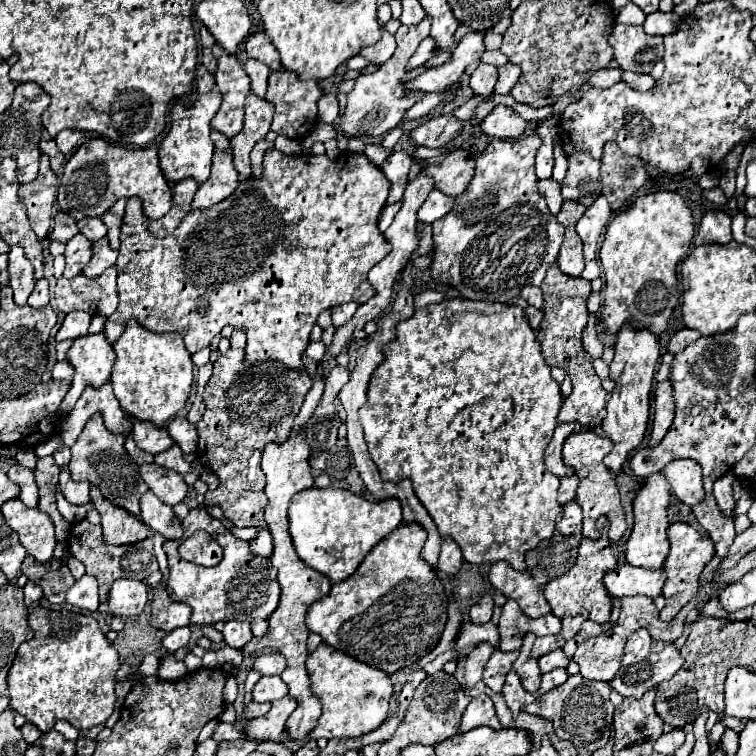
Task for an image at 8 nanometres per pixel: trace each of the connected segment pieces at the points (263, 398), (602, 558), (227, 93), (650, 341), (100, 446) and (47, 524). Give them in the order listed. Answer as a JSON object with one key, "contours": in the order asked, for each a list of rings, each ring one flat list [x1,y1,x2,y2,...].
{"contours":[[[234,329,230,337,230,349,220,355,214,361,214,373,204,389,204,405,206,411,202,415,202,421,198,427,198,457,202,465,212,469,218,479,220,487,216,491,208,491,204,497,204,505,218,505,224,511,224,517,232,521,236,527,266,527,264,523,264,509,268,505,268,497,264,493,264,473,260,469,260,455,264,451,264,445,268,441,286,441,292,423,300,411,300,405,304,403,304,395,308,393,308,387,312,387,312,377,306,371,288,371,286,367,280,367,280,363,254,363,252,367,244,367,244,355,246,355,246,333,240,329]],[[582,539,580,555,578,555,578,561,574,563,574,567,566,575,560,575,546,585,544,595,552,607,552,613,562,619,566,613,576,613,578,609,588,609,592,621,608,623,610,611,612,611,612,601,608,597,608,591,602,583,602,579,608,571,614,571,616,565,618,565,618,559,612,555,610,541]],[[220,45,212,47,212,53,218,61,216,69,216,87,220,89,224,101,216,117,212,119,212,129,220,131,228,139,242,131,244,119,244,99,250,91,250,79,236,57,228,55]],[[624,325,618,333,614,351,616,353,610,363,610,379,616,383,616,389,612,391,610,401,606,403,606,417,602,421,602,431,614,443,612,453,604,457,604,465,614,475,618,475,622,471,622,465,630,457,630,453,634,449,638,449,640,443,644,441,644,435,648,429,650,391,652,391,656,363,660,359,660,345,650,331,646,331,646,329,634,331,632,327]],[[94,415,78,441,72,445,72,459,70,459,70,477,74,481,90,481,90,485,96,485,102,495,112,501,116,507,126,509,130,515,140,515,140,497,148,491,148,485,140,477,140,467,132,461,132,457,126,457,124,449,126,435,112,435,100,415]],[[20,499,6,501,2,505,4,523,14,529,20,537,20,543,36,561,50,561,56,539,54,539,54,523,40,509,28,509]]]}

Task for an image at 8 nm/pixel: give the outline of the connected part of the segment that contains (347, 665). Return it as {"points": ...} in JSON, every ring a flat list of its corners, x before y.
{"points":[[324,643,308,655,306,669,312,681,312,691,322,701,322,717,318,719,318,725,312,731,310,739,354,739,374,731,388,717,390,697,394,691,388,673,372,669,370,665,360,663]]}

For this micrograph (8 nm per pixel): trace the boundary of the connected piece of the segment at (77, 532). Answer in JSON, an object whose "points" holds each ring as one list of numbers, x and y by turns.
{"points":[[84,519,84,521,78,521,76,525,72,525,70,535,68,535,68,545,70,545,70,553,84,563,86,573,88,575,94,575,98,579,98,585,100,585,100,601,102,603,108,601,110,587,112,587,112,583,116,579,126,577,126,579,140,579,140,581,144,581,154,571,158,571,152,537,148,537,148,539,144,539,140,543,114,547,114,545,104,543,104,539,102,539,102,527,100,525,94,525,88,519]]}

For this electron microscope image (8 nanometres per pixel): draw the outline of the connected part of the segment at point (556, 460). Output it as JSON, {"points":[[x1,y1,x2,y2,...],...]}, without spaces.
{"points":[[558,423,558,425,566,425,566,427,556,427,554,437,544,451,544,463,546,463,546,469,552,471,554,475,566,477,566,475,574,475,574,471,572,471,572,467,564,465,564,461,562,461,562,443,576,429,578,423]]}

